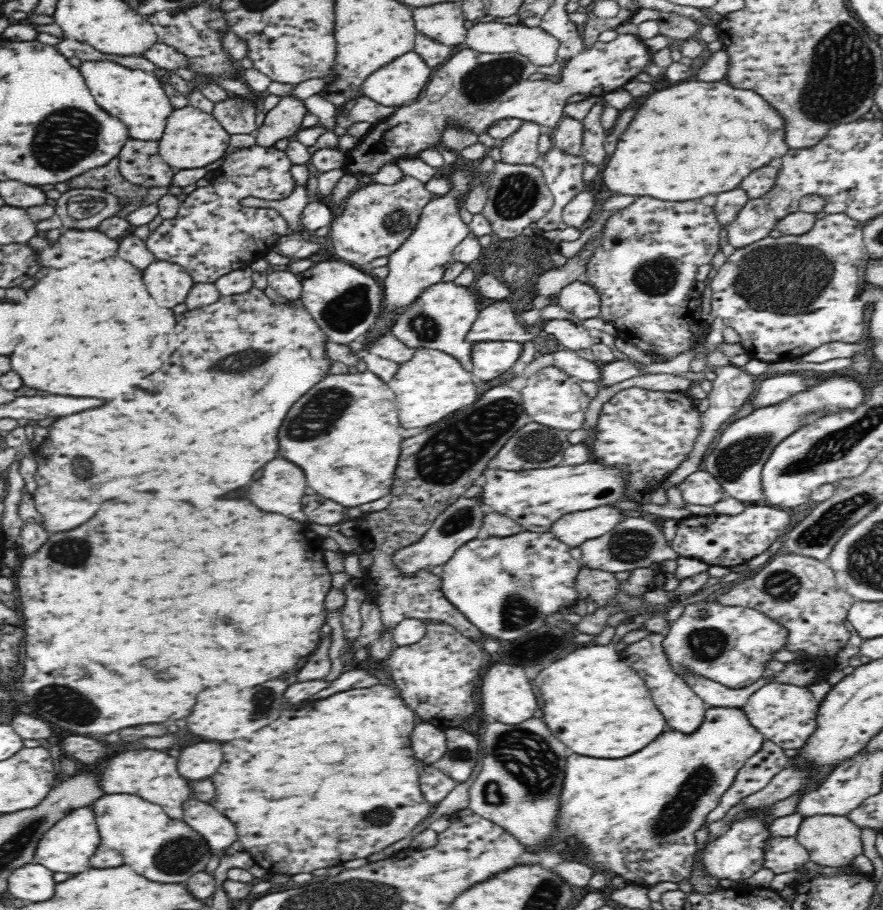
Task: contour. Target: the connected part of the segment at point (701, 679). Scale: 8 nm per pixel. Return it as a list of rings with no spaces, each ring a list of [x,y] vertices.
[[[679,666],[680,676],[693,688],[693,691],[710,706],[733,706],[734,708],[743,709],[742,706],[748,702],[751,694],[760,689],[765,684],[774,680],[773,674],[761,676],[754,684],[750,684],[746,688],[733,689],[720,684],[714,680],[710,680],[689,668]]]

